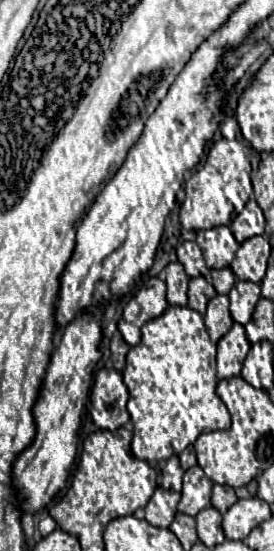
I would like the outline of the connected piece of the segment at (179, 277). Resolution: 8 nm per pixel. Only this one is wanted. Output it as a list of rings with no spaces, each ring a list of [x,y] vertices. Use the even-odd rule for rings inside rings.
[[[169,263],[165,267],[167,273],[167,301],[169,305],[187,305],[187,285],[189,285],[189,277],[183,271],[181,263]]]

